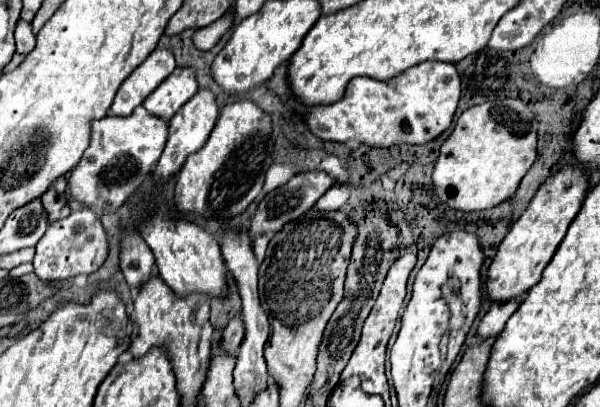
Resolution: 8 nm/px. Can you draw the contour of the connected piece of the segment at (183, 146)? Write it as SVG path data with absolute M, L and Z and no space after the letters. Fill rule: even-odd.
M199 88L197 94L189 102L185 102L181 106L181 110L169 120L169 140L167 140L167 146L165 146L159 162L157 162L155 182L169 180L169 176L175 174L183 166L183 162L187 160L189 154L203 148L203 144L207 142L207 138L209 138L209 134L215 126L217 116L219 116L219 106L217 106L217 100L213 96L213 92L207 90L207 88Z

